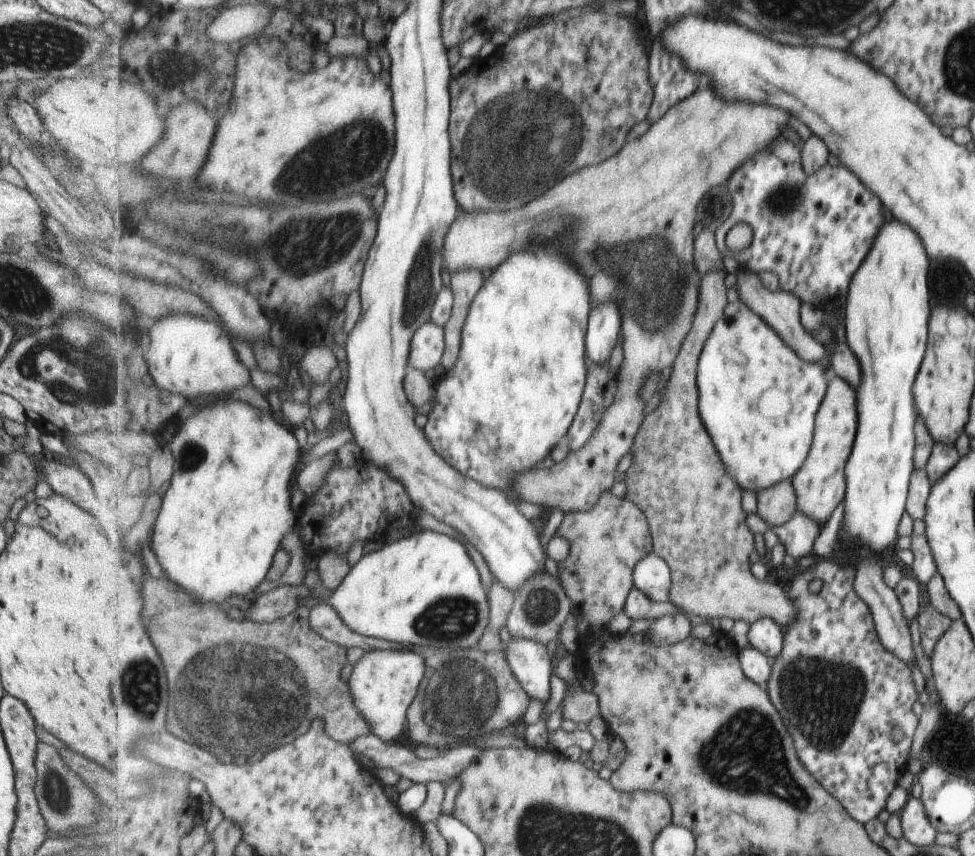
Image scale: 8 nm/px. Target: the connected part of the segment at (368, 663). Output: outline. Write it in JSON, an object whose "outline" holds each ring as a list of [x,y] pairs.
{"outline":[[[410,648],[372,650],[359,660],[349,684],[358,710],[373,728],[372,733],[388,743],[395,743],[402,736],[404,728],[409,727],[409,710],[419,696],[428,673],[427,655],[422,656]]]}

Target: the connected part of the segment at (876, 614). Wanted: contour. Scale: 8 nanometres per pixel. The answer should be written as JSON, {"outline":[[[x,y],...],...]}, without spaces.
{"outline":[[[858,550],[858,568],[856,571],[856,580],[858,580],[858,594],[865,603],[872,608],[873,620],[876,624],[877,634],[881,638],[886,650],[902,658],[902,662],[910,662],[913,665],[914,648],[912,648],[911,633],[908,622],[902,614],[900,602],[892,588],[889,588],[883,580],[882,566],[879,564],[879,558],[875,557],[870,550]]]}

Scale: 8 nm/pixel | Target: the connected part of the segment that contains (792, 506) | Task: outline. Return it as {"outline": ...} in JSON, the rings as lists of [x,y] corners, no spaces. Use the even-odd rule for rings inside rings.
{"outline":[[[790,480],[782,482],[773,489],[758,493],[759,514],[770,526],[783,526],[797,512],[796,496]]]}

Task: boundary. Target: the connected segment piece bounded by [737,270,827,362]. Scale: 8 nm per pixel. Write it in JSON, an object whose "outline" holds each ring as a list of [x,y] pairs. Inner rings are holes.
{"outline":[[[737,272],[739,283],[737,288],[739,295],[743,302],[746,302],[748,306],[752,307],[757,314],[760,314],[764,319],[768,320],[771,326],[774,326],[778,332],[778,336],[798,354],[798,358],[806,360],[806,362],[820,362],[822,358],[826,358],[824,346],[818,342],[815,337],[806,332],[801,324],[800,309],[802,308],[802,300],[798,300],[794,294],[790,292],[778,291],[772,292],[764,286],[762,278],[756,272]]]}

